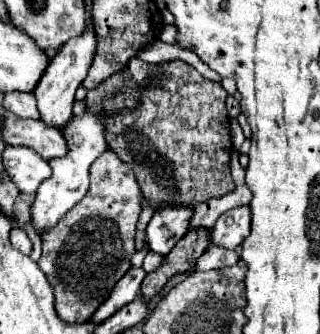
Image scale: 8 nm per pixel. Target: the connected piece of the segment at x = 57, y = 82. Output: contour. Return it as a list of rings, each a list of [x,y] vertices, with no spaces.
[[[91,26],[91,28],[85,28],[85,32],[81,36],[71,38],[67,44],[63,44],[59,54],[55,58],[51,58],[49,68],[45,70],[45,76],[41,78],[41,82],[35,88],[37,108],[41,112],[39,120],[43,124],[53,126],[53,128],[61,128],[63,124],[67,124],[71,120],[71,116],[73,116],[71,106],[75,100],[75,90],[81,86],[81,82],[87,76],[87,70],[89,70],[93,56],[95,56],[95,46],[97,46],[97,40],[95,40],[95,32]]]

